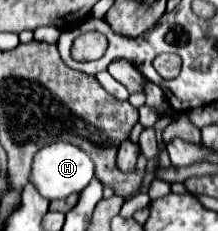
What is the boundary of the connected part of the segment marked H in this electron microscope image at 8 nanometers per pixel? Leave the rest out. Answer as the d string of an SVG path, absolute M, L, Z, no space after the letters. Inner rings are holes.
M55 141L37 151L31 169L31 181L45 199L65 199L71 193L81 193L95 177L95 165L85 151L69 141Z

